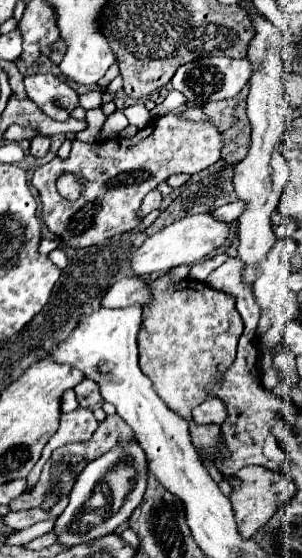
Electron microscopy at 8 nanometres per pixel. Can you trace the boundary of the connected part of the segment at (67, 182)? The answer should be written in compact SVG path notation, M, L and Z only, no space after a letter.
M66 173L66 175L60 175L58 177L58 193L64 197L64 199L70 199L70 201L74 201L74 199L78 199L78 195L82 193L82 187L84 187L84 181L82 181L82 177L78 177L78 175L70 175L70 173Z

